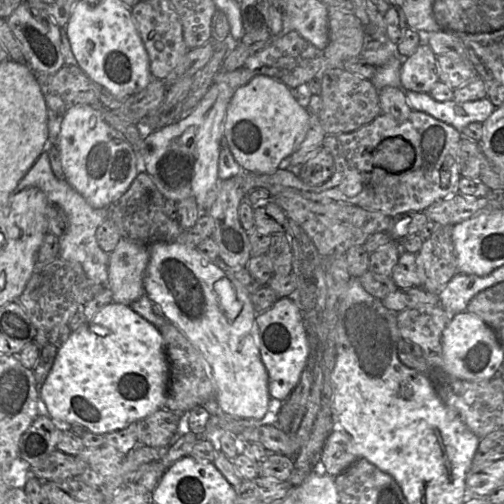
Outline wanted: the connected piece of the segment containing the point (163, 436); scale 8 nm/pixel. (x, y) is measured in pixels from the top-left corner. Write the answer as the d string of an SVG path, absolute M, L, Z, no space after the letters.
M160 409L143 418L138 423L138 443L150 447L169 447L175 441L181 414L168 409Z

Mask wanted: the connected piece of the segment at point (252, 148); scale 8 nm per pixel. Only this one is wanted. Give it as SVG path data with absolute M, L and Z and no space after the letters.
M258 75L234 91L224 120L224 142L243 171L271 174L304 140L309 119L309 109L299 104L289 87L269 76Z

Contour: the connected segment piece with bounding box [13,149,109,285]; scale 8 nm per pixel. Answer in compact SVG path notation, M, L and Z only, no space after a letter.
M47 149L42 151L13 193L28 187L39 188L48 201L61 207L67 216L68 228L59 237L59 257L65 261L80 263L88 279L108 285L109 253L100 248L96 239L96 230L108 218L108 209L92 207L65 179L57 178L52 171Z

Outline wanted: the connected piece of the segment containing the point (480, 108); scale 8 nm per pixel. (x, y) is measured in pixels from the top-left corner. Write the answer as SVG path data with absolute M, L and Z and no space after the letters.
M405 91L406 100L412 111L426 113L457 129L459 132L471 122L484 122L496 109L487 98L456 102L454 100L439 102L429 93Z

